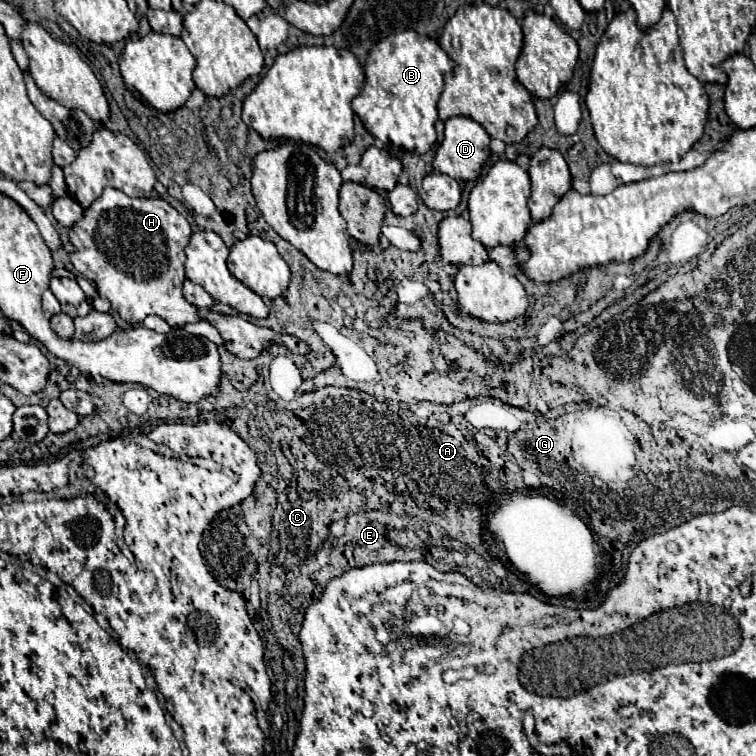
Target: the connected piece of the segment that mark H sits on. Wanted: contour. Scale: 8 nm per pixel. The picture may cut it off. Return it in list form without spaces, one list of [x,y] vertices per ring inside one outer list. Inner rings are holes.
[[[105,188],[83,214],[83,220],[69,228],[69,238],[77,252],[71,254],[71,262],[79,274],[91,280],[101,298],[111,302],[111,308],[129,324],[141,324],[149,314],[161,316],[171,328],[183,328],[185,324],[199,322],[197,308],[183,298],[185,282],[185,246],[191,236],[191,226],[183,214],[179,214],[163,198],[131,198],[115,188]],[[175,246],[175,266],[169,258],[169,248]]]

